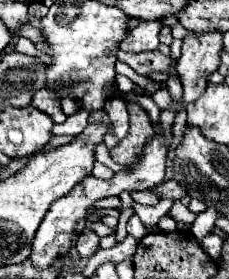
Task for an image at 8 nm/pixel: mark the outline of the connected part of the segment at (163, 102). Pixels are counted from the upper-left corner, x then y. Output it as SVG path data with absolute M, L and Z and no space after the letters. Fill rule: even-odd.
M161 83L160 89L154 92L153 94L148 94L146 91L143 91L144 95L152 97L153 101L159 106L161 110L166 109L171 100L171 95L165 88L165 83Z

